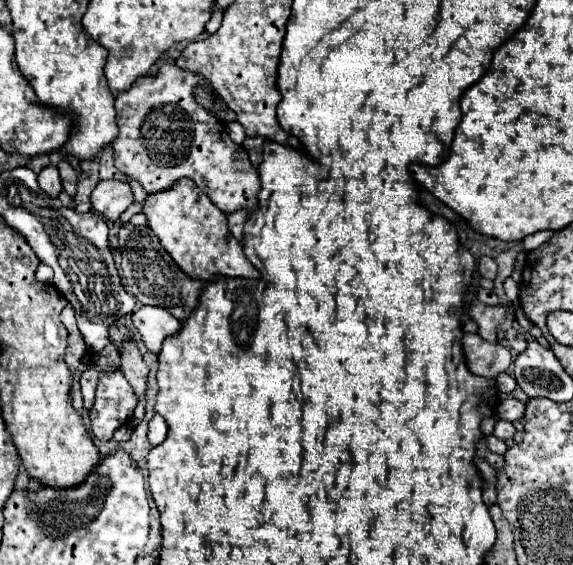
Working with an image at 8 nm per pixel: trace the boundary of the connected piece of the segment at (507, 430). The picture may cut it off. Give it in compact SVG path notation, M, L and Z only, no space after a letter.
M498 420L494 426L494 436L500 440L510 440L514 436L514 426L508 420Z

